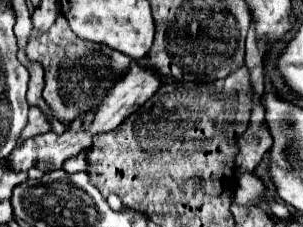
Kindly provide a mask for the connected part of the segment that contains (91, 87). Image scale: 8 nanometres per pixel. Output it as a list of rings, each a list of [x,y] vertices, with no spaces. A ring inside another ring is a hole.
[[[58,17],[48,33],[28,39],[26,55],[30,61],[40,61],[44,67],[44,99],[52,109],[52,115],[62,123],[70,125],[78,115],[86,115],[88,109],[96,109],[108,91],[118,83],[126,67],[132,63],[130,57],[108,49],[98,43],[82,41],[74,37],[64,17]]]

